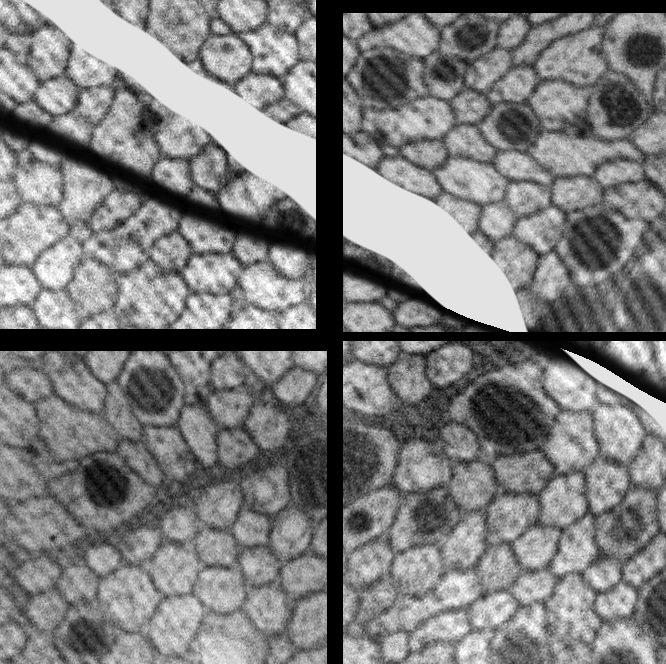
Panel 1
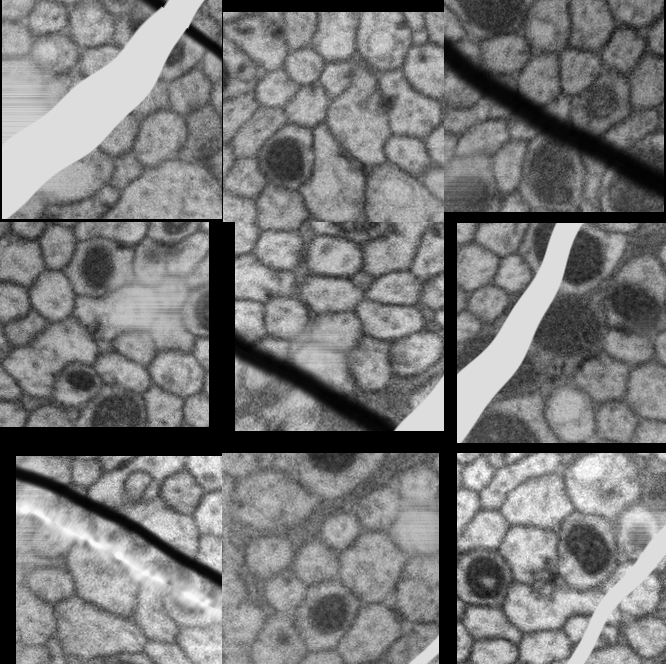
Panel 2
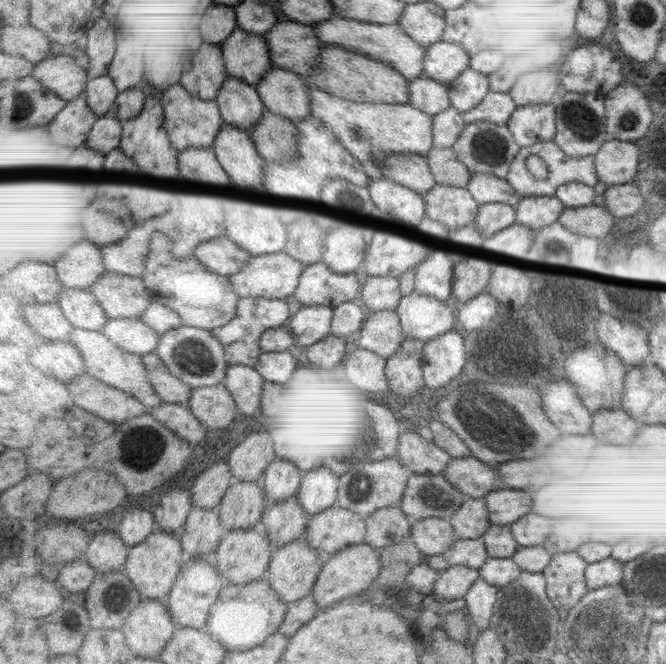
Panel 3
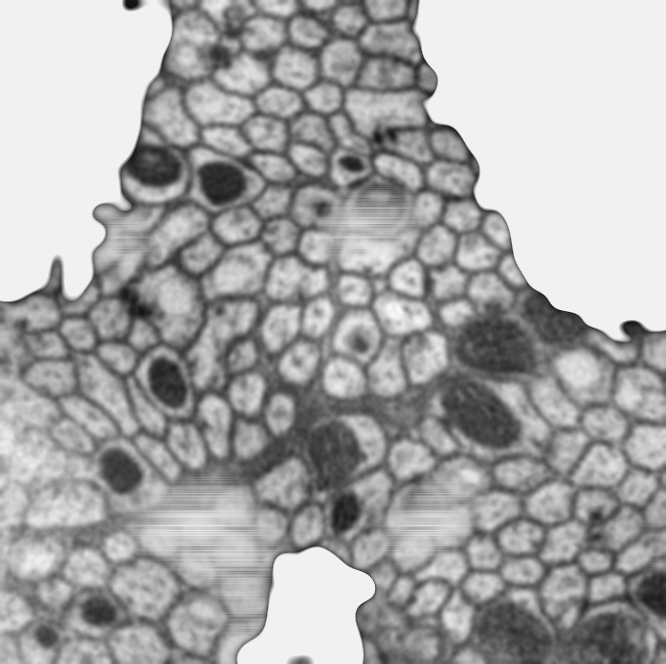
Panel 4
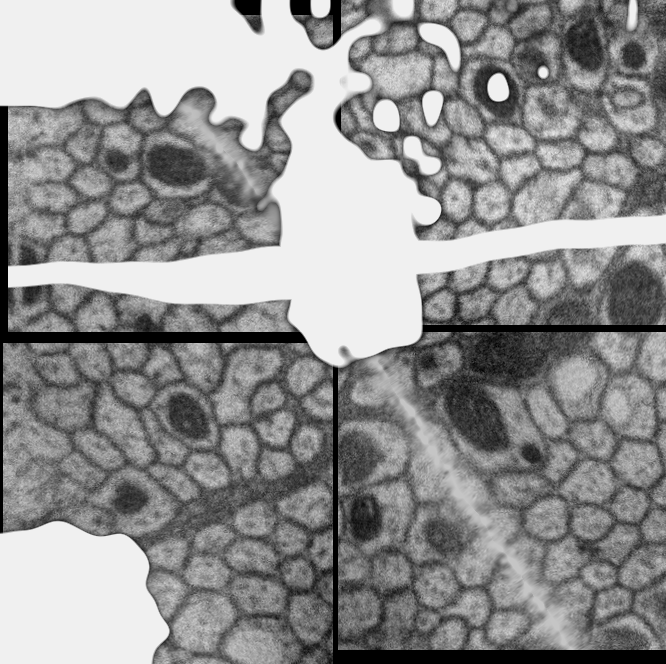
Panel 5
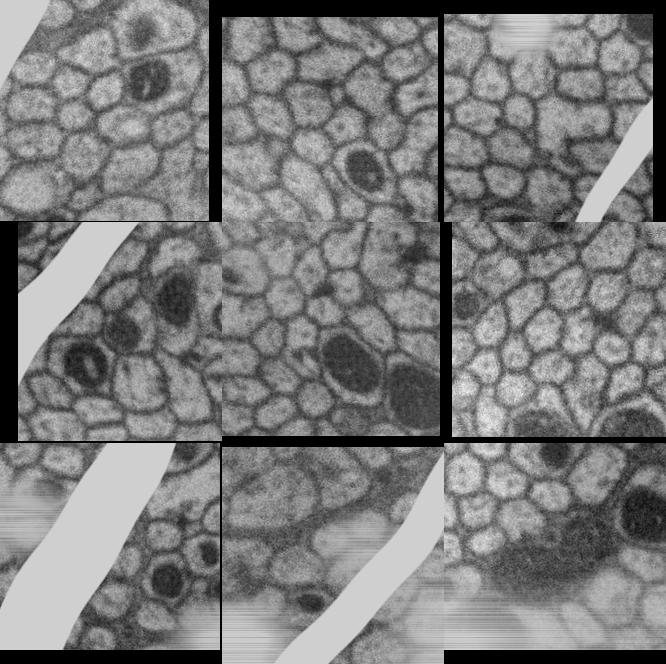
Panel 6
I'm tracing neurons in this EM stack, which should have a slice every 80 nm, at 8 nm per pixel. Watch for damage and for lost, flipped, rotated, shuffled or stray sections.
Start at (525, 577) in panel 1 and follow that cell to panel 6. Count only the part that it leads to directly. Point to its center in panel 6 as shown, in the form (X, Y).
(559, 368)

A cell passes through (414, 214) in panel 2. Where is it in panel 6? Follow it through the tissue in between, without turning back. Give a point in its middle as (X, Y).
(424, 401)

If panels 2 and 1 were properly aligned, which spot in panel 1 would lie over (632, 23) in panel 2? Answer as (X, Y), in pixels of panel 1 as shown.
(661, 437)

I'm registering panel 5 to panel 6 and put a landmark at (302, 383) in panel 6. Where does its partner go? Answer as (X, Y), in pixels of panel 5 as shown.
(119, 186)

